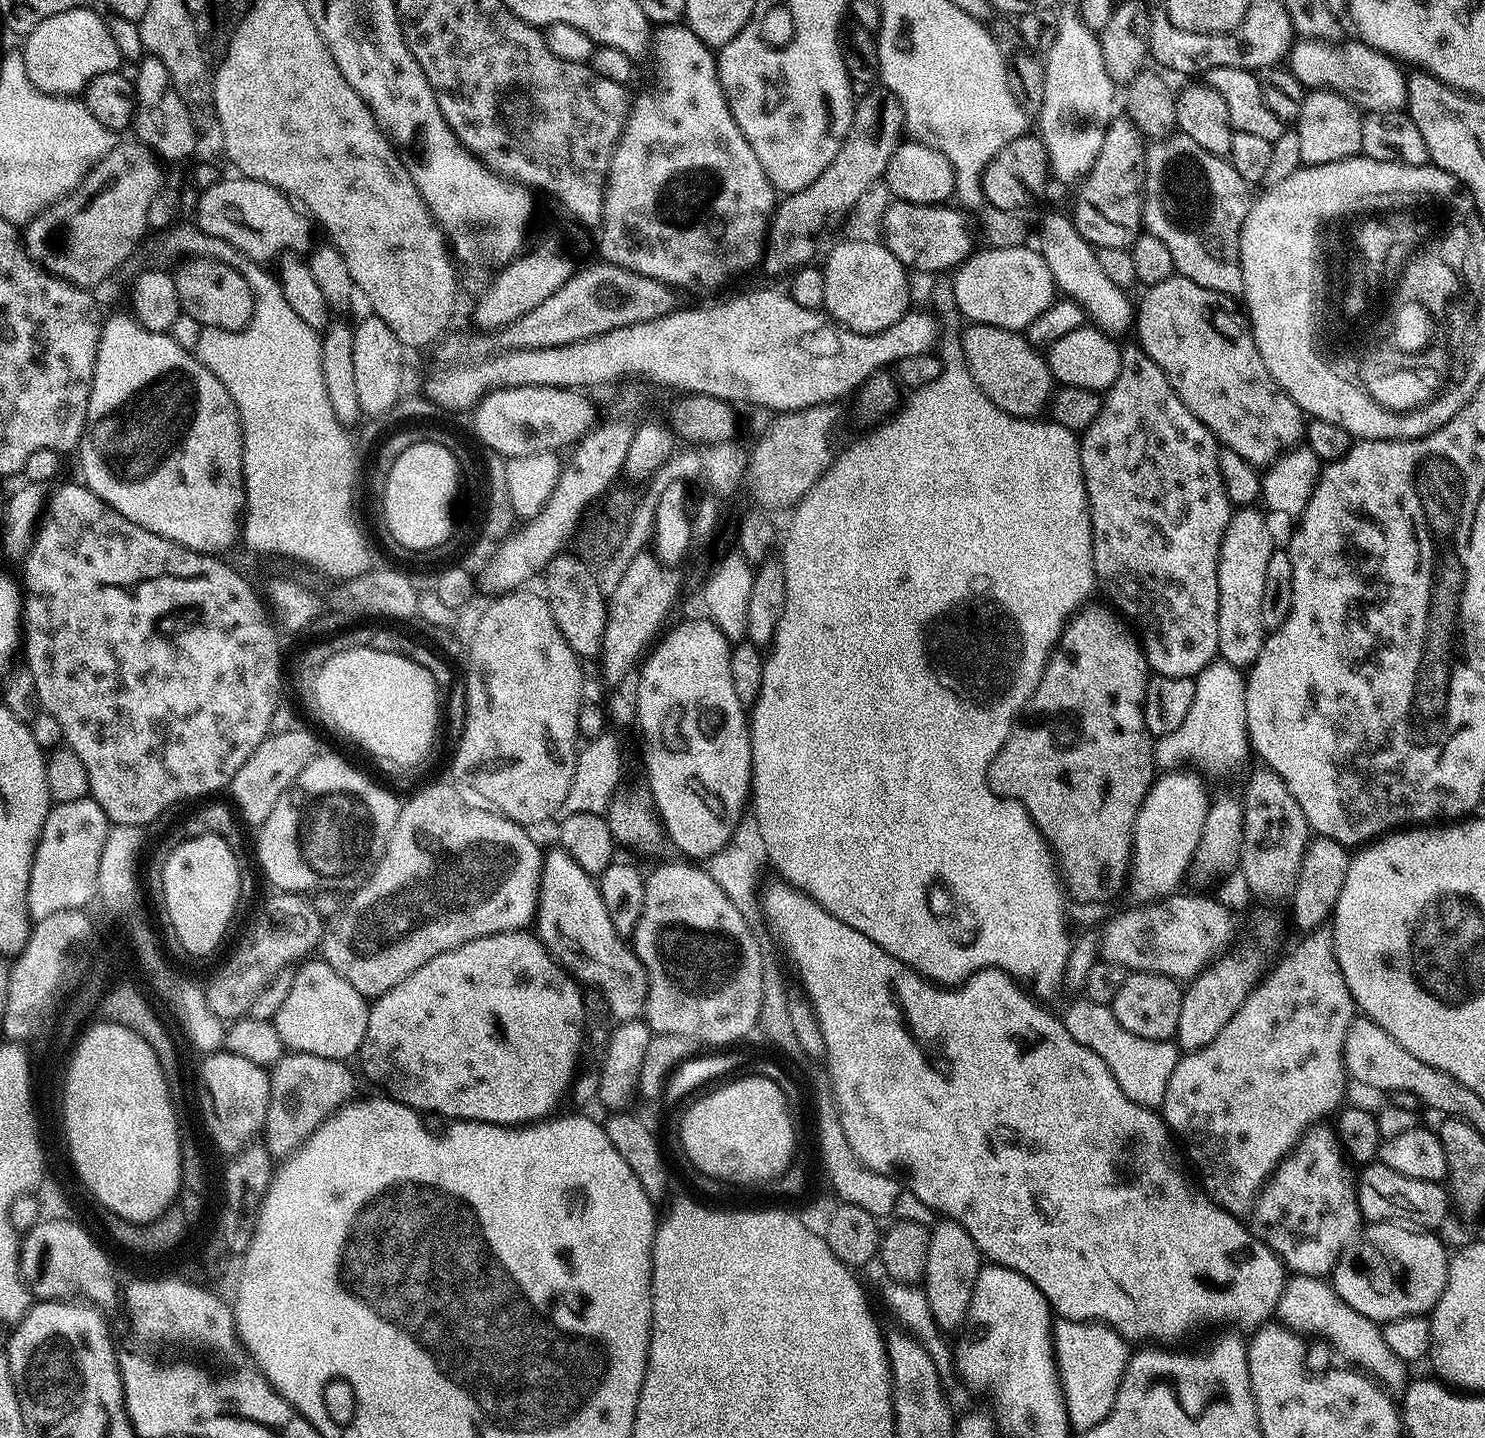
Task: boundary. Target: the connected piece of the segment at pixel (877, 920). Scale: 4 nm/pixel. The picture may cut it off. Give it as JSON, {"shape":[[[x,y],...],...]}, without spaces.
{"shape":[[[944,282],[944,284],[936,284],[936,285],[934,285],[934,286],[933,286],[933,288],[932,288],[932,305],[930,305],[930,308],[931,308],[931,311],[932,311],[932,312],[933,312],[933,313],[934,313],[934,315],[935,315],[935,317],[936,317],[936,319],[937,319],[937,321],[938,321],[938,355],[939,355],[939,357],[940,357],[940,359],[941,359],[941,361],[944,361],[944,362],[946,362],[946,364],[947,364],[947,366],[944,366],[944,367],[941,367],[941,369],[940,369],[940,377],[938,377],[938,379],[936,379],[936,380],[935,380],[935,381],[934,381],[934,382],[930,382],[930,383],[929,383],[929,384],[927,384],[927,385],[926,385],[926,386],[922,386],[922,387],[921,387],[921,388],[913,388],[913,389],[911,389],[911,391],[909,391],[909,392],[908,392],[908,393],[907,393],[907,396],[908,396],[908,401],[906,401],[906,400],[907,400],[907,396],[906,396],[906,399],[905,399],[905,400],[904,400],[904,401],[903,401],[903,404],[904,404],[904,403],[905,403],[905,404],[904,404],[904,409],[902,409],[902,408],[903,408],[903,404],[902,404],[902,407],[901,407],[901,408],[900,408],[900,409],[899,409],[899,411],[897,411],[897,412],[896,412],[896,413],[895,413],[895,415],[893,415],[893,416],[892,416],[892,417],[891,417],[891,418],[888,418],[888,419],[885,419],[885,420],[884,420],[884,421],[883,421],[883,423],[881,423],[881,424],[884,424],[884,423],[885,423],[885,424],[884,424],[884,425],[882,425],[882,426],[881,426],[881,428],[880,428],[880,429],[878,429],[878,430],[877,430],[877,432],[868,432],[868,433],[866,433],[866,434],[865,434],[865,436],[864,436],[864,437],[862,437],[862,438],[861,438],[861,440],[856,440],[856,441],[854,441],[854,442],[853,442],[853,444],[852,444],[852,445],[850,445],[850,446],[849,446],[849,448],[848,448],[848,449],[846,449],[846,450],[845,450],[845,452],[844,452],[844,453],[842,453],[842,454],[841,454],[841,456],[840,456],[840,453],[839,453],[839,455],[837,455],[837,456],[836,456],[836,457],[835,457],[835,459],[833,459],[833,461],[832,461],[832,465],[830,465],[830,467],[828,467],[828,469],[827,469],[827,470],[826,470],[826,471],[824,471],[824,473],[823,473],[823,474],[822,474],[822,478],[818,478],[818,482],[814,482],[814,486],[813,486],[813,487],[812,487],[812,488],[811,488],[811,490],[809,490],[809,492],[808,492],[808,493],[806,493],[806,494],[805,494],[805,496],[804,496],[804,497],[803,497],[803,498],[801,498],[801,500],[800,500],[800,502],[799,502],[799,504],[797,504],[797,505],[796,505],[796,507],[795,507],[795,509],[794,509],[794,511],[793,511],[793,512],[792,512],[792,513],[791,513],[791,516],[792,516],[792,515],[793,515],[793,516],[792,516],[792,521],[790,521],[790,522],[789,522],[789,524],[788,524],[788,537],[786,537],[786,538],[785,538],[785,540],[784,540],[784,553],[782,553],[782,559],[783,559],[783,561],[784,561],[784,569],[785,569],[785,570],[786,570],[786,606],[785,606],[785,607],[784,607],[784,609],[783,609],[783,610],[782,610],[782,618],[781,618],[781,619],[780,619],[780,621],[779,621],[779,622],[778,622],[778,626],[777,626],[777,627],[776,627],[776,633],[775,633],[775,634],[774,634],[774,638],[773,638],[773,639],[772,639],[772,642],[771,642],[771,645],[770,645],[770,651],[769,651],[769,652],[768,652],[768,653],[767,653],[767,656],[766,656],[766,659],[765,659],[765,662],[764,662],[764,669],[763,669],[763,670],[762,670],[762,690],[758,690],[758,698],[757,698],[757,699],[756,699],[756,703],[755,703],[755,704],[753,704],[753,705],[751,705],[751,708],[750,708],[750,731],[751,731],[751,734],[752,734],[752,790],[751,790],[751,793],[750,793],[750,808],[751,808],[751,811],[752,811],[752,808],[753,808],[753,810],[754,810],[754,811],[756,811],[756,812],[753,812],[753,813],[754,813],[754,818],[755,818],[755,820],[756,820],[756,821],[757,821],[757,822],[758,822],[758,830],[762,830],[762,842],[766,842],[766,856],[767,856],[767,863],[768,863],[768,864],[769,864],[769,865],[771,865],[771,866],[772,866],[772,864],[773,864],[773,866],[774,866],[774,867],[776,867],[776,872],[775,872],[775,875],[776,875],[776,876],[777,876],[777,877],[779,877],[779,879],[782,879],[782,880],[784,880],[784,881],[785,881],[785,882],[787,882],[787,883],[788,883],[788,884],[791,884],[791,885],[792,885],[792,887],[793,887],[793,888],[796,888],[796,889],[797,889],[797,890],[799,890],[799,892],[805,892],[805,893],[806,893],[806,894],[807,894],[807,895],[808,895],[808,896],[809,896],[809,897],[810,897],[810,899],[811,899],[811,900],[813,900],[813,901],[814,901],[814,902],[818,902],[818,906],[822,906],[822,907],[823,907],[823,908],[824,908],[824,909],[825,909],[825,910],[827,910],[827,912],[829,912],[829,913],[830,913],[830,914],[834,914],[834,918],[838,918],[838,919],[839,919],[839,920],[841,920],[841,921],[842,921],[842,922],[846,922],[846,926],[854,926],[854,930],[858,930],[858,934],[866,934],[866,938],[870,938],[870,942],[874,942],[874,943],[875,943],[875,944],[877,944],[877,945],[878,945],[878,946],[882,946],[882,950],[886,950],[886,954],[890,954],[890,955],[891,955],[891,956],[893,956],[893,957],[894,957],[894,958],[898,958],[898,962],[902,962],[902,963],[903,963],[903,964],[905,964],[905,965],[906,965],[906,966],[910,966],[910,967],[911,967],[911,968],[913,968],[913,969],[914,969],[914,970],[915,970],[915,971],[916,971],[916,972],[917,972],[917,973],[918,973],[918,974],[919,974],[919,975],[921,975],[921,976],[923,976],[923,977],[925,977],[925,978],[927,978],[927,979],[929,979],[929,980],[931,980],[931,981],[933,981],[933,982],[935,982],[935,983],[937,983],[937,984],[939,984],[939,985],[941,985],[941,986],[959,986],[959,985],[961,985],[961,984],[963,984],[963,983],[964,983],[964,981],[965,981],[965,980],[967,980],[967,979],[968,979],[968,977],[970,977],[970,976],[973,976],[973,974],[974,974],[974,973],[976,973],[976,972],[977,972],[977,971],[978,971],[978,970],[982,970],[982,969],[983,969],[983,968],[1000,968],[1000,969],[1001,969],[1001,970],[1003,970],[1003,971],[1004,971],[1004,972],[1007,972],[1007,973],[1008,973],[1008,975],[1009,975],[1009,976],[1011,976],[1011,977],[1013,977],[1013,978],[1015,978],[1015,979],[1016,979],[1016,980],[1017,980],[1017,981],[1020,981],[1020,982],[1025,982],[1025,981],[1024,981],[1024,980],[1029,980],[1029,982],[1030,982],[1030,983],[1032,983],[1032,988],[1033,988],[1033,989],[1032,989],[1032,988],[1031,988],[1031,991],[1032,991],[1032,992],[1033,992],[1033,993],[1035,993],[1035,995],[1036,995],[1036,996],[1037,996],[1037,997],[1040,997],[1040,996],[1052,996],[1052,995],[1054,995],[1054,994],[1055,994],[1055,992],[1056,992],[1056,991],[1058,991],[1058,990],[1059,990],[1059,991],[1061,991],[1061,988],[1062,988],[1062,985],[1063,985],[1063,972],[1064,972],[1064,971],[1065,971],[1065,970],[1066,970],[1066,962],[1067,962],[1067,956],[1068,956],[1068,955],[1069,955],[1069,954],[1070,954],[1070,950],[1071,950],[1071,948],[1072,948],[1072,944],[1073,944],[1073,937],[1072,937],[1072,936],[1071,936],[1071,935],[1069,935],[1069,936],[1068,936],[1068,916],[1067,916],[1067,914],[1066,914],[1066,913],[1064,913],[1064,900],[1065,900],[1065,901],[1066,901],[1066,889],[1065,889],[1065,887],[1064,887],[1064,885],[1063,885],[1063,883],[1062,883],[1062,877],[1061,877],[1061,875],[1060,875],[1060,873],[1059,873],[1059,871],[1058,871],[1058,869],[1057,869],[1057,867],[1056,867],[1056,862],[1055,862],[1055,859],[1054,859],[1054,857],[1053,857],[1053,855],[1052,855],[1052,850],[1051,850],[1051,848],[1049,848],[1049,846],[1048,846],[1048,843],[1047,843],[1047,842],[1046,842],[1046,841],[1044,841],[1044,836],[1043,836],[1043,834],[1041,834],[1041,833],[1040,833],[1040,832],[1039,832],[1039,831],[1038,831],[1038,830],[1037,830],[1037,828],[1036,828],[1036,824],[1035,824],[1035,823],[1034,823],[1034,821],[1032,821],[1032,819],[1031,819],[1031,818],[1030,818],[1030,814],[1029,814],[1029,813],[1028,813],[1028,811],[1026,811],[1026,809],[1025,809],[1025,808],[1024,808],[1024,807],[1023,807],[1023,806],[1021,806],[1021,804],[1020,804],[1020,803],[1019,803],[1019,802],[1018,802],[1018,801],[1017,801],[1017,800],[1008,800],[1008,799],[1006,799],[1006,797],[1004,797],[1004,796],[995,796],[995,795],[994,795],[994,794],[993,794],[993,793],[992,793],[992,792],[991,792],[991,791],[990,791],[990,790],[989,790],[989,788],[988,788],[988,767],[989,767],[989,766],[990,766],[990,762],[991,762],[991,761],[992,761],[992,759],[994,759],[994,757],[996,757],[996,755],[997,755],[997,754],[998,754],[998,750],[1002,750],[1002,746],[1003,746],[1003,745],[1004,745],[1004,743],[1005,743],[1005,742],[1006,742],[1006,738],[1007,738],[1007,737],[1008,737],[1008,736],[1009,736],[1009,735],[1010,735],[1010,733],[1011,733],[1011,732],[1012,732],[1012,729],[1013,729],[1013,727],[1014,727],[1014,721],[1015,721],[1015,720],[1016,720],[1016,719],[1017,719],[1017,717],[1019,717],[1019,716],[1020,716],[1020,715],[1021,715],[1021,712],[1022,712],[1022,709],[1023,709],[1023,708],[1024,708],[1024,707],[1025,707],[1025,705],[1027,705],[1027,702],[1028,702],[1028,700],[1029,700],[1029,699],[1030,699],[1030,697],[1031,697],[1031,696],[1032,696],[1032,691],[1034,691],[1034,690],[1035,690],[1035,689],[1036,689],[1036,687],[1037,687],[1037,686],[1038,686],[1038,682],[1039,682],[1039,681],[1040,681],[1040,679],[1041,679],[1041,678],[1042,678],[1042,674],[1043,674],[1043,673],[1044,673],[1044,668],[1045,668],[1045,666],[1047,666],[1047,664],[1048,664],[1048,658],[1049,658],[1049,656],[1051,656],[1051,655],[1052,655],[1052,650],[1053,650],[1053,648],[1055,648],[1055,646],[1056,646],[1056,643],[1058,643],[1058,642],[1059,642],[1059,640],[1060,640],[1060,636],[1061,636],[1061,634],[1062,634],[1062,633],[1064,633],[1064,625],[1065,625],[1065,624],[1067,624],[1067,623],[1068,623],[1068,621],[1069,621],[1069,620],[1071,620],[1071,619],[1072,619],[1072,617],[1073,617],[1073,615],[1074,615],[1074,613],[1075,613],[1075,612],[1076,612],[1076,611],[1077,611],[1077,609],[1079,609],[1079,608],[1080,608],[1080,607],[1081,607],[1081,605],[1083,605],[1083,604],[1084,604],[1084,603],[1085,603],[1085,601],[1087,601],[1087,600],[1088,600],[1088,599],[1089,599],[1089,597],[1091,597],[1091,596],[1088,596],[1088,595],[1090,595],[1090,594],[1091,594],[1091,592],[1092,592],[1092,591],[1093,591],[1093,592],[1094,592],[1094,593],[1095,593],[1095,592],[1096,592],[1096,591],[1097,591],[1097,588],[1098,588],[1098,585],[1097,585],[1097,582],[1096,582],[1096,575],[1095,575],[1095,574],[1094,574],[1094,554],[1093,554],[1093,553],[1092,553],[1092,523],[1091,523],[1091,522],[1090,522],[1090,514],[1089,514],[1089,513],[1088,513],[1088,495],[1087,495],[1087,494],[1086,494],[1086,486],[1085,486],[1085,485],[1084,485],[1084,475],[1083,475],[1083,474],[1082,474],[1082,462],[1081,462],[1081,461],[1080,461],[1080,441],[1079,441],[1079,439],[1078,439],[1078,436],[1077,436],[1077,433],[1074,433],[1074,432],[1071,432],[1071,431],[1070,431],[1070,429],[1069,429],[1069,428],[1067,428],[1067,427],[1066,427],[1066,426],[1062,426],[1062,425],[1061,425],[1061,424],[1058,424],[1058,423],[1055,423],[1055,422],[1053,422],[1053,421],[1052,421],[1052,420],[1051,420],[1051,419],[1048,419],[1048,418],[1044,418],[1044,419],[1045,419],[1045,420],[1044,420],[1044,419],[1040,419],[1040,418],[1033,418],[1033,419],[1030,419],[1030,420],[1023,420],[1023,418],[1022,418],[1022,417],[1020,417],[1020,416],[1011,416],[1011,415],[1010,415],[1010,414],[1006,414],[1006,413],[1005,413],[1005,412],[1004,412],[1004,411],[1002,411],[1002,410],[1001,410],[1001,408],[999,408],[999,407],[998,407],[998,406],[994,406],[994,402],[990,402],[990,401],[989,401],[989,400],[988,400],[988,399],[987,399],[987,398],[986,398],[986,394],[982,394],[982,390],[978,390],[978,386],[977,386],[977,385],[976,385],[976,384],[973,384],[973,382],[972,382],[972,378],[971,378],[971,376],[969,376],[969,375],[967,375],[967,374],[966,374],[966,372],[965,372],[965,369],[964,369],[964,368],[963,368],[963,367],[961,367],[961,365],[963,365],[963,362],[964,362],[964,351],[963,351],[963,350],[962,350],[962,342],[961,342],[961,341],[960,341],[960,334],[961,334],[961,331],[962,331],[962,317],[961,317],[961,314],[960,314],[960,311],[959,311],[959,310],[958,310],[958,306],[957,306],[957,305],[956,305],[956,303],[955,303],[955,302],[954,302],[954,290],[953,290],[953,289],[952,289],[952,286],[951,286],[951,283],[948,283],[948,282]]]}

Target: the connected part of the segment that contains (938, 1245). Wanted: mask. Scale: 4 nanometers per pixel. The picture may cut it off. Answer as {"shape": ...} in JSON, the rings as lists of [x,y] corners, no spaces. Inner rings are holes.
{"shape":[[[940,1218],[937,1221],[936,1225],[931,1225],[928,1233],[926,1274],[922,1287],[928,1296],[936,1327],[941,1333],[948,1334],[963,1329],[968,1319],[970,1298],[982,1267],[982,1253],[974,1238],[966,1234],[961,1224],[947,1218]]]}

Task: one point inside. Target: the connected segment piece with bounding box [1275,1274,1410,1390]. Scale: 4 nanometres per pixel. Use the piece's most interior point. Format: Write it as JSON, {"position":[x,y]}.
{"position":[1310,1304]}

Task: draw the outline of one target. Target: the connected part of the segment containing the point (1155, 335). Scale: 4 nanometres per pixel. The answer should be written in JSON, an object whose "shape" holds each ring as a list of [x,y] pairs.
{"shape":[[[1174,274],[1170,278],[1166,278],[1157,284],[1149,284],[1143,289],[1144,297],[1141,298],[1140,304],[1135,309],[1134,331],[1138,339],[1138,347],[1154,361],[1159,368],[1164,371],[1166,378],[1170,382],[1170,386],[1178,394],[1178,398],[1182,398],[1182,402],[1190,410],[1190,414],[1194,414],[1205,424],[1212,433],[1215,434],[1217,441],[1223,447],[1236,451],[1241,458],[1246,458],[1246,462],[1250,462],[1258,470],[1263,470],[1269,464],[1275,462],[1283,452],[1290,448],[1297,447],[1305,439],[1306,436],[1306,417],[1300,411],[1300,407],[1288,397],[1286,393],[1278,386],[1278,382],[1274,382],[1270,378],[1270,370],[1266,370],[1266,362],[1262,362],[1262,354],[1258,354],[1258,346],[1254,342],[1249,325],[1246,323],[1245,317],[1241,315],[1242,308],[1233,297],[1222,294],[1218,290],[1210,290],[1206,286],[1198,286],[1198,282],[1190,282],[1190,278]]]}

